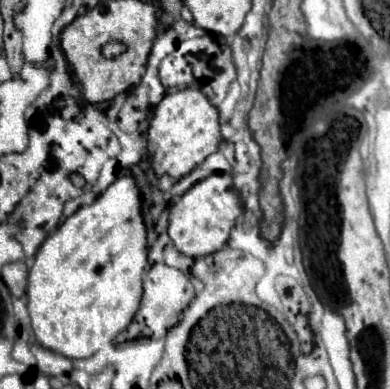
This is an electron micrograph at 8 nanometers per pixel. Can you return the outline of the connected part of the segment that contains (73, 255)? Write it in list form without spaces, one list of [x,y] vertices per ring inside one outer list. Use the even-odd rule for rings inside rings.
[[[134,176],[118,178],[92,204],[78,208],[60,228],[50,234],[36,254],[28,276],[30,304],[28,312],[36,340],[62,356],[88,358],[104,344],[110,344],[132,322],[142,300],[142,276],[148,264],[148,234],[142,218],[142,194]]]

